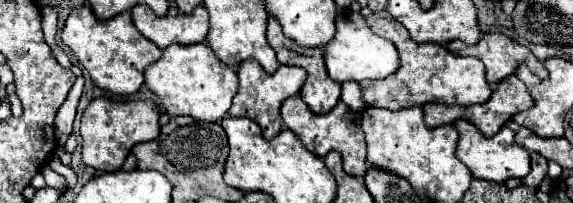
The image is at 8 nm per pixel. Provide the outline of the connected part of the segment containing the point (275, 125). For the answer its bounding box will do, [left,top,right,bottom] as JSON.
[229,60,307,140]

